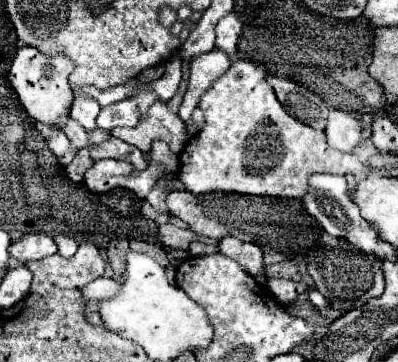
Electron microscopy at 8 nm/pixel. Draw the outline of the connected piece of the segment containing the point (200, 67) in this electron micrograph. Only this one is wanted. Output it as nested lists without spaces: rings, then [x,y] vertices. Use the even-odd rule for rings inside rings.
[[[217,47],[209,53],[205,53],[205,55],[195,57],[191,61],[189,84],[187,85],[187,91],[185,91],[185,97],[181,101],[181,107],[179,107],[179,117],[185,121],[191,135],[195,133],[191,113],[197,107],[199,97],[203,95],[203,91],[210,87],[217,77],[221,77],[223,71],[227,71],[229,65],[231,65],[231,59]]]

